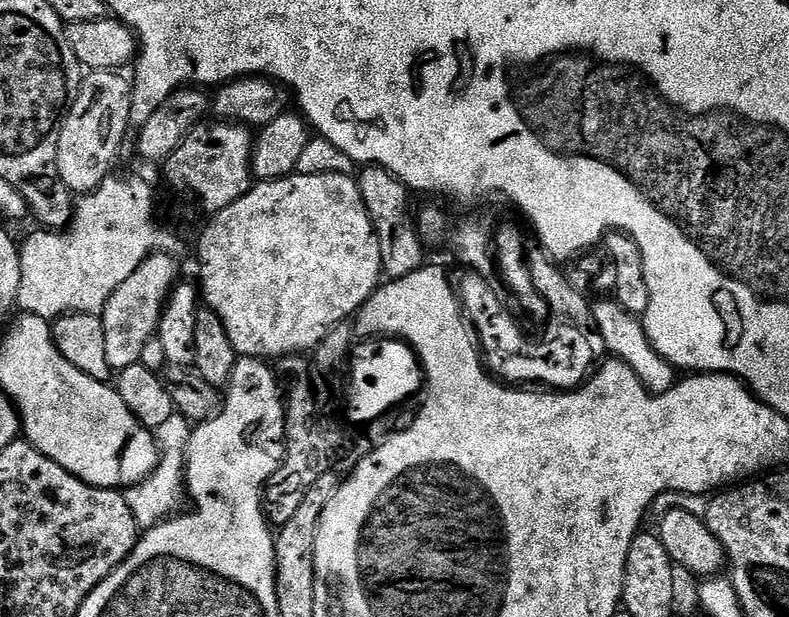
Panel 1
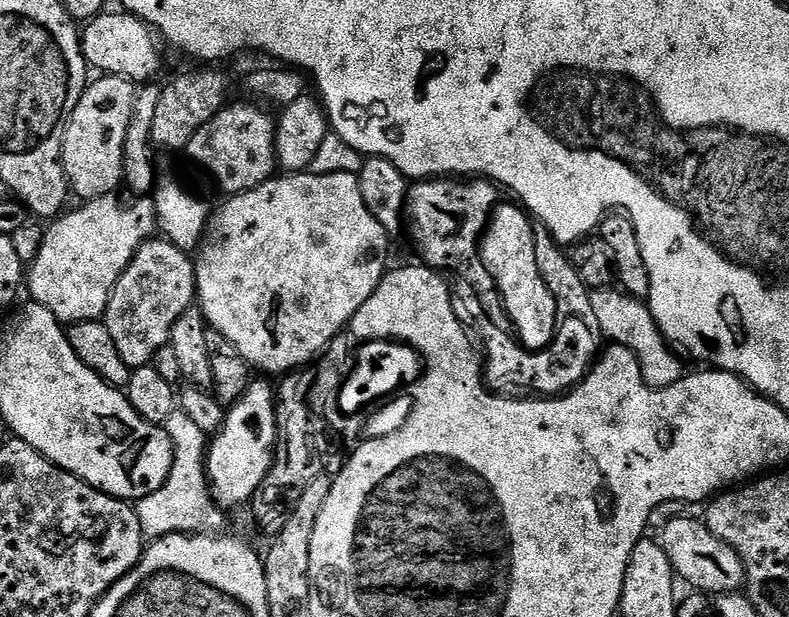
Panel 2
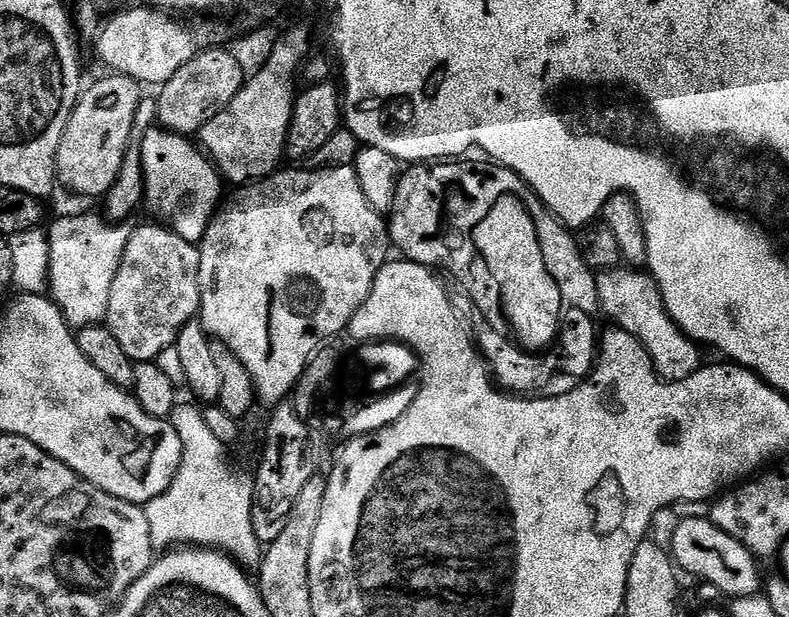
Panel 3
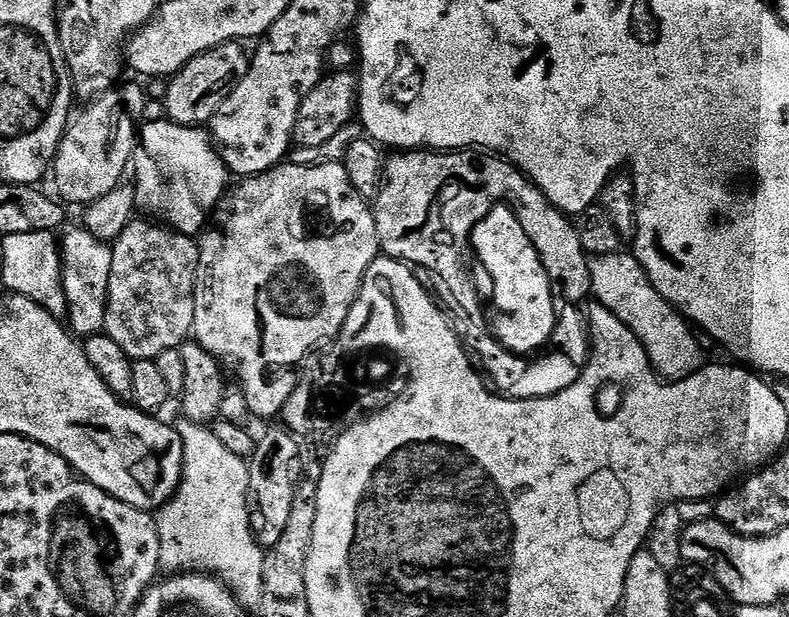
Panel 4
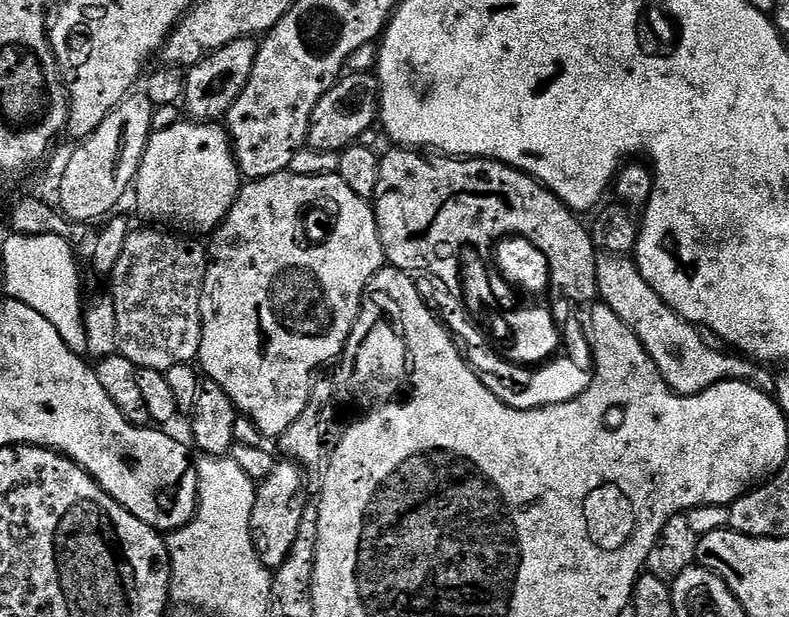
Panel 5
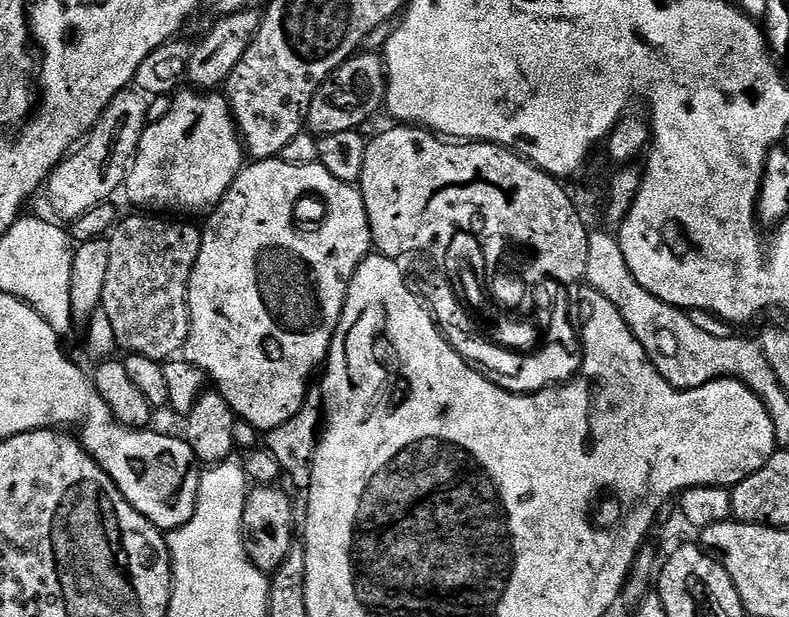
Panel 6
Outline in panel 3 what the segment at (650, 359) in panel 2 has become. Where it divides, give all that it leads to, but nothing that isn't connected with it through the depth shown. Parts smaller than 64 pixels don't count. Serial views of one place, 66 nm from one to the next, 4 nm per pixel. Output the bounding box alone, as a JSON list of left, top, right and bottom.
[596,266,701,382]

